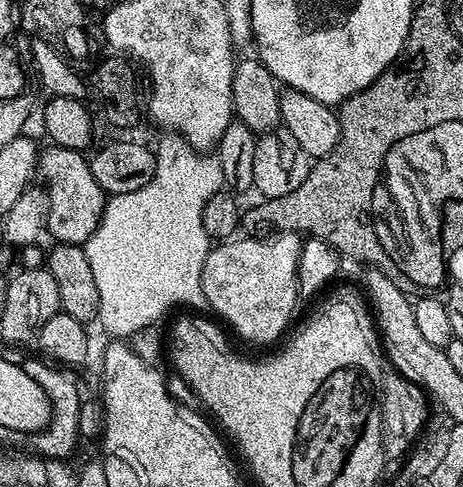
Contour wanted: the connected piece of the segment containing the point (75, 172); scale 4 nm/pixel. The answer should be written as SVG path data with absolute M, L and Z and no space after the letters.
M51 145L40 152L37 173L51 184L46 232L52 233L56 242L82 246L97 231L103 218L103 209L108 203L103 189L93 177L88 158L78 149Z

